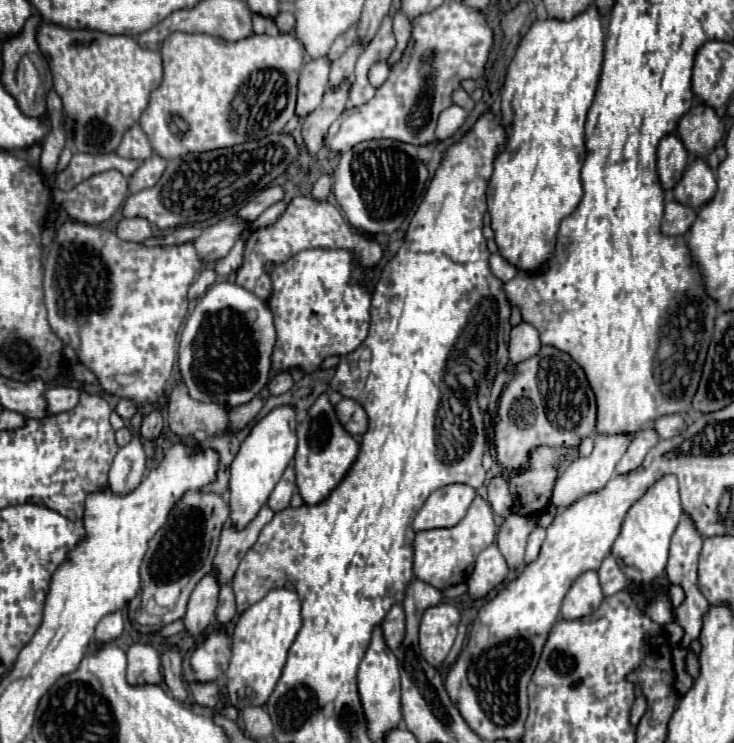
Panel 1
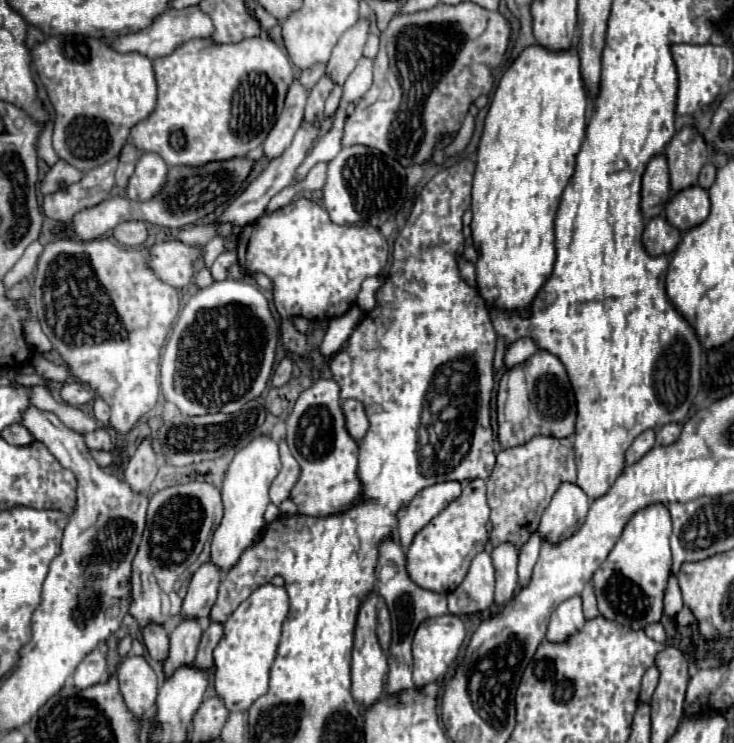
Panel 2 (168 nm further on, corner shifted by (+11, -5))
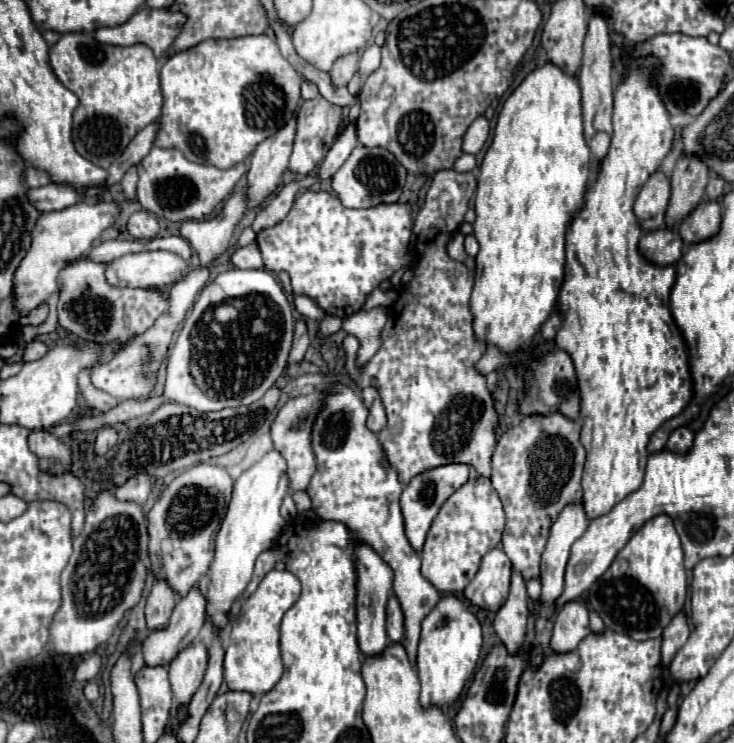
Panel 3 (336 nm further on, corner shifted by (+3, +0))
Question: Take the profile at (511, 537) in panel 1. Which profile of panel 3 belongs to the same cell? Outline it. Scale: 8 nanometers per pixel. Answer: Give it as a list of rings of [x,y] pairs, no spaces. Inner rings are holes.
[[[512,569],[512,581],[510,581],[510,593],[506,603],[500,607],[494,619],[494,629],[498,639],[508,647],[510,653],[516,653],[524,641],[528,631],[528,593],[526,593],[526,581],[520,577],[516,569]]]

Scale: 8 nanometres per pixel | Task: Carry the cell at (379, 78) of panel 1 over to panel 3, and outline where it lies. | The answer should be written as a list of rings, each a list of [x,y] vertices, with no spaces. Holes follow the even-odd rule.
[[[368,45],[360,57],[360,65],[358,71],[362,77],[368,77],[370,73],[374,73],[380,67],[380,47],[378,45]]]

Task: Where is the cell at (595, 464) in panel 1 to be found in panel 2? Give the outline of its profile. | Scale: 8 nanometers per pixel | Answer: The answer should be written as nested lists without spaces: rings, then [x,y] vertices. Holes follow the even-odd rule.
[[[562,484],[546,512],[542,514],[538,534],[544,542],[560,542],[580,530],[586,512],[590,508],[590,498],[576,484]]]

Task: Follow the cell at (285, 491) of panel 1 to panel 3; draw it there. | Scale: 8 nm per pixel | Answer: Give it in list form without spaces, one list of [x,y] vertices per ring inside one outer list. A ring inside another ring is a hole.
[[[314,389],[310,395],[300,395],[290,399],[278,413],[272,423],[272,439],[274,447],[284,455],[288,461],[288,479],[290,479],[290,493],[304,491],[316,471],[316,459],[310,447],[310,431],[312,431],[312,417],[316,417],[316,409],[320,409],[320,401],[324,401],[324,389]]]

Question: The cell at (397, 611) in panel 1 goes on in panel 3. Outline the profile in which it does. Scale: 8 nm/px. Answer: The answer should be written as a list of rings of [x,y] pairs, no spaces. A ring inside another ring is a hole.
[[[394,595],[388,599],[388,609],[386,609],[386,631],[392,643],[400,643],[404,639],[404,615],[400,609],[400,603]]]

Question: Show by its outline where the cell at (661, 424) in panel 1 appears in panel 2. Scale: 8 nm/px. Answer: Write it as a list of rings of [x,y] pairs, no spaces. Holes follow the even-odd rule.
[[[666,424],[656,432],[656,442],[662,446],[668,446],[676,442],[678,436],[680,436],[680,424]]]

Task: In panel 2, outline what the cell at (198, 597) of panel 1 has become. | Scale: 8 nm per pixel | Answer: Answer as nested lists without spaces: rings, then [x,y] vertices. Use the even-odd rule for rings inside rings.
[[[186,618],[176,626],[176,630],[170,634],[168,658],[164,660],[166,676],[172,676],[176,670],[180,670],[180,666],[194,664],[200,636],[202,636],[202,630],[198,626],[198,620],[194,620],[194,618]]]

